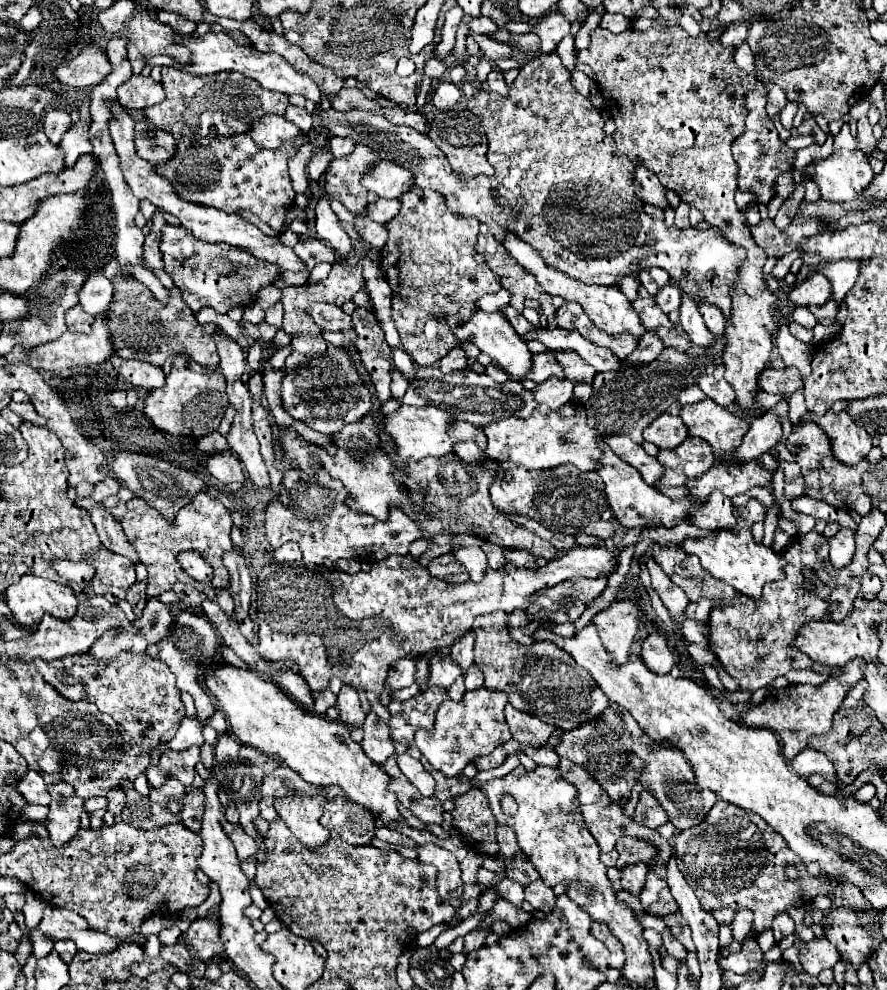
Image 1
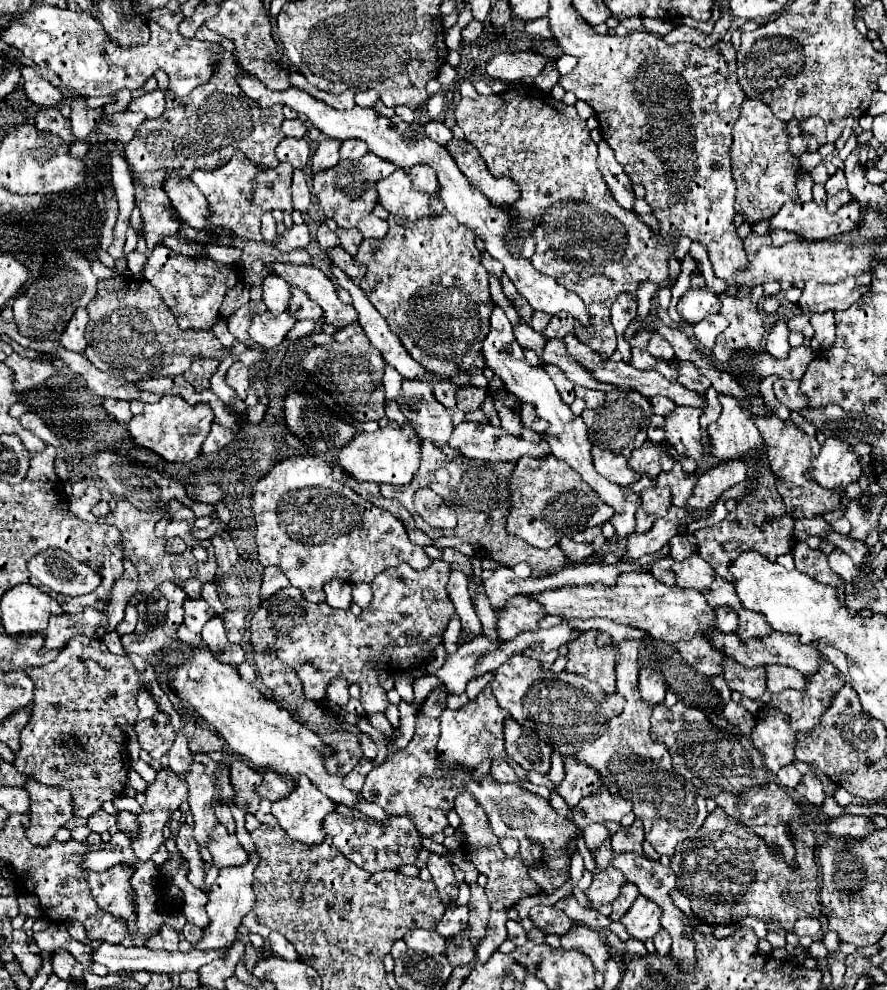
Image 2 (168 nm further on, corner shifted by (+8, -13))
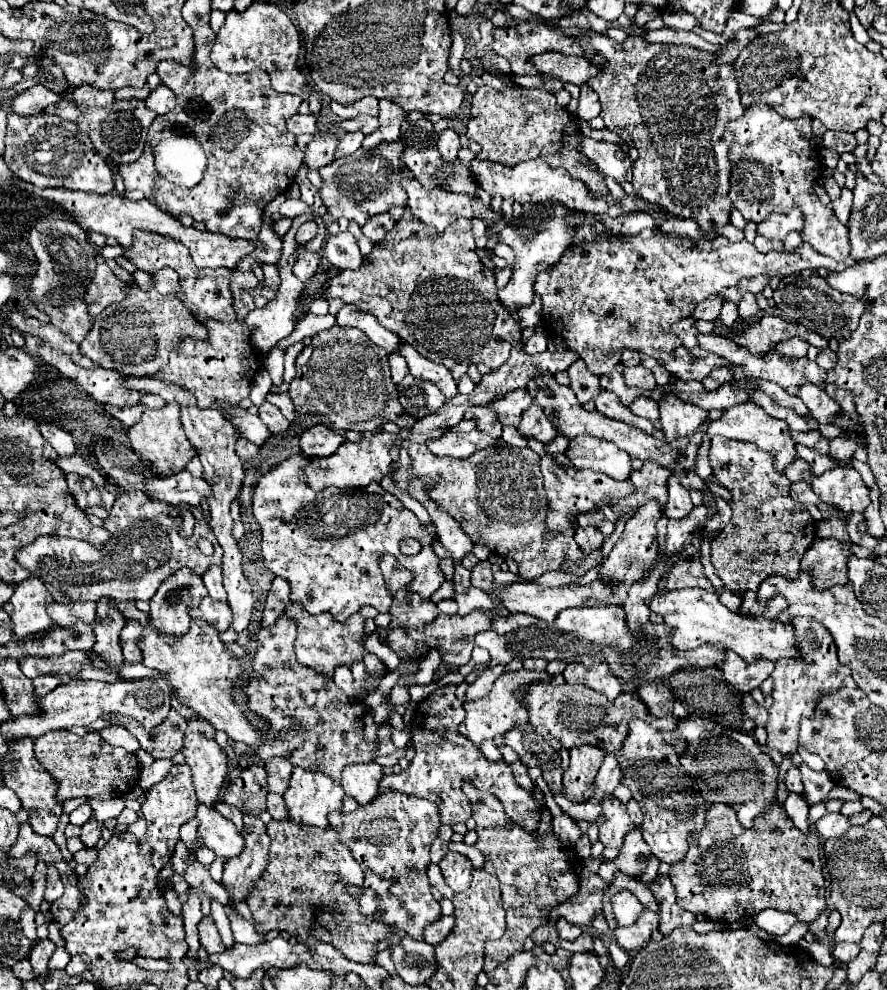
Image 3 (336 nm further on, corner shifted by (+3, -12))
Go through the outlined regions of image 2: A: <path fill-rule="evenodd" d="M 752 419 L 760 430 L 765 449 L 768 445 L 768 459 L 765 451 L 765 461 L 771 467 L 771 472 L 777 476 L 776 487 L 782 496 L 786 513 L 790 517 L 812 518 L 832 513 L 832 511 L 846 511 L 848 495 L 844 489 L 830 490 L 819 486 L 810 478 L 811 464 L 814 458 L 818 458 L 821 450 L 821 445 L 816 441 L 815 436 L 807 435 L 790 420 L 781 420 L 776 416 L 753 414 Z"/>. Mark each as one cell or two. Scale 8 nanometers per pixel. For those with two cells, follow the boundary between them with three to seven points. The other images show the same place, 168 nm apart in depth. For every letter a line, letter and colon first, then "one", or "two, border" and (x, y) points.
A: one

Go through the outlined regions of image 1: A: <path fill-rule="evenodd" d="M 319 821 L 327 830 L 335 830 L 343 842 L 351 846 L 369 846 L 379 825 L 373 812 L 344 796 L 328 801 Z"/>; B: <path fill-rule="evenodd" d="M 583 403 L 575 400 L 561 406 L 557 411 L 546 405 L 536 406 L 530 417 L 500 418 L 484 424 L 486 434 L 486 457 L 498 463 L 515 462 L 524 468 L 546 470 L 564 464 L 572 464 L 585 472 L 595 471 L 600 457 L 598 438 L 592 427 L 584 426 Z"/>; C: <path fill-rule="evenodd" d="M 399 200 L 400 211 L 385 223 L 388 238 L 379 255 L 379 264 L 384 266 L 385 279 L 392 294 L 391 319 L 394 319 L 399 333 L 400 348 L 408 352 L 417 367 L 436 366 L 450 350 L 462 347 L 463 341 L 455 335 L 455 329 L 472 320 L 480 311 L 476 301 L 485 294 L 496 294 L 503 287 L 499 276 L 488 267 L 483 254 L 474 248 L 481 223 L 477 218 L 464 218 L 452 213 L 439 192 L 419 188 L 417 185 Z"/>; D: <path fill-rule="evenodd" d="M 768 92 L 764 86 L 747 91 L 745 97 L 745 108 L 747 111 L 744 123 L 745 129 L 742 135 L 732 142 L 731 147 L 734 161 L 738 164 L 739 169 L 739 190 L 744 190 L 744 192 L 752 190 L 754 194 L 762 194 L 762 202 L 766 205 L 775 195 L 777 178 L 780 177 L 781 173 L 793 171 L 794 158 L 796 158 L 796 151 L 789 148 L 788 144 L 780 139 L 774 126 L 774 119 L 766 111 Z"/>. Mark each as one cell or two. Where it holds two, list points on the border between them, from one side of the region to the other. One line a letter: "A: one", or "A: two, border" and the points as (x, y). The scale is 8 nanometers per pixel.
A: one
B: one
C: one
D: one

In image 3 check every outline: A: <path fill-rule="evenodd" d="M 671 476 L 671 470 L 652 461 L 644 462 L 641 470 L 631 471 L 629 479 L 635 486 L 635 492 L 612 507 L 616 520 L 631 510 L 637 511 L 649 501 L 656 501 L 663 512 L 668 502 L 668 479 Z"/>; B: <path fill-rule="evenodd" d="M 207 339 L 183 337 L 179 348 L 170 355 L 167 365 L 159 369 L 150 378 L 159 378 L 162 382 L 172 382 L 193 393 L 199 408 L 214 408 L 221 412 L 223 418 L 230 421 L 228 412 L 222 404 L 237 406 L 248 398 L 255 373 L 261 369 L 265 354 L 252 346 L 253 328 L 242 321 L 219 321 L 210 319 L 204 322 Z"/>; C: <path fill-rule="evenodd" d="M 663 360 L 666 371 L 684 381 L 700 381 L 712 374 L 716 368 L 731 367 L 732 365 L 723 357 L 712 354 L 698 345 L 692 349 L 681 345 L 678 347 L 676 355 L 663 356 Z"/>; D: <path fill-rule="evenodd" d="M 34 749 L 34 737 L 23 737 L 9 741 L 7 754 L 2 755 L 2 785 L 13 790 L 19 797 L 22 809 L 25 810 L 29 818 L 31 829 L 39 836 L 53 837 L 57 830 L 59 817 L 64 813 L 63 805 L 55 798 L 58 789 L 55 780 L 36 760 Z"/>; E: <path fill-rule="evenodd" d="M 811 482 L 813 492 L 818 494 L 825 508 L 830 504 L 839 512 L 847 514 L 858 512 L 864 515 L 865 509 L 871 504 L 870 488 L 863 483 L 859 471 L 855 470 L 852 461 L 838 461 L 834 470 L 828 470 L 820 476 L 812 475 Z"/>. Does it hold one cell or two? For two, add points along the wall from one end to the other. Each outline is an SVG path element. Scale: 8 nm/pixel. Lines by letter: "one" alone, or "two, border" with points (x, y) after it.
A: one
B: one
C: one
D: one
E: one

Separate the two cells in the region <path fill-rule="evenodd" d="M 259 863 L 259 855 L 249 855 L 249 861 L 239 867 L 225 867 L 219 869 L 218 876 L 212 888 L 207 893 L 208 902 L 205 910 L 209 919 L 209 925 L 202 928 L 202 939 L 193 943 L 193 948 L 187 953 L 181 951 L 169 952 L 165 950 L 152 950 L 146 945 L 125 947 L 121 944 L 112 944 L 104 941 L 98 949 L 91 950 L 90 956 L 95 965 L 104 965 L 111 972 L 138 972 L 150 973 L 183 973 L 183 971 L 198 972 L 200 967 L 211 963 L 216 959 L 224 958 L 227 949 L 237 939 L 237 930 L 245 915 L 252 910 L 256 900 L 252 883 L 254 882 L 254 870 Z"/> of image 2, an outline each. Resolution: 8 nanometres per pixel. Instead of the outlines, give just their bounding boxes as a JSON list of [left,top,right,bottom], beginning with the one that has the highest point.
[[193,855,259,951],[90,941,227,973]]

